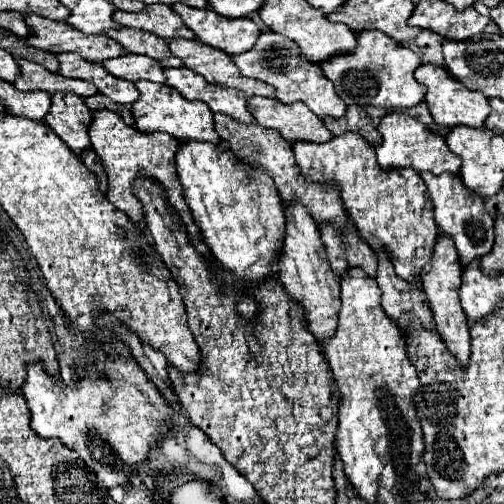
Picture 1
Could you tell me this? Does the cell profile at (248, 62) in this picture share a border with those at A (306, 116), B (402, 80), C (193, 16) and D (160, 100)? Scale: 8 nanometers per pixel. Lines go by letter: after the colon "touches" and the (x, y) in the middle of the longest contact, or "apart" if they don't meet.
A: touches (303, 103)
B: touches (332, 84)
C: touches (251, 46)
D: apart

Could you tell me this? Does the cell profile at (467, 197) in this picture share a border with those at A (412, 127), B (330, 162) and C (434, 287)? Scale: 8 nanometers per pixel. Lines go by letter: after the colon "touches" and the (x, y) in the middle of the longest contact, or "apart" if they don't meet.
A: touches (439, 174)
B: touches (430, 204)
C: touches (455, 249)

